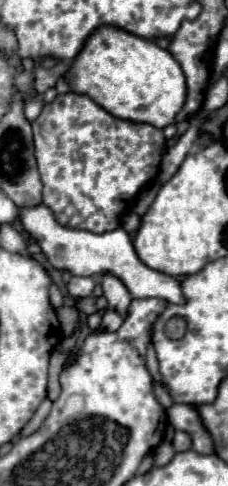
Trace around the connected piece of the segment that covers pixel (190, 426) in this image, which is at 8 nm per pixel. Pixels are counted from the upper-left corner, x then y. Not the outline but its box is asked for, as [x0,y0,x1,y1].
[168,403,208,439]

